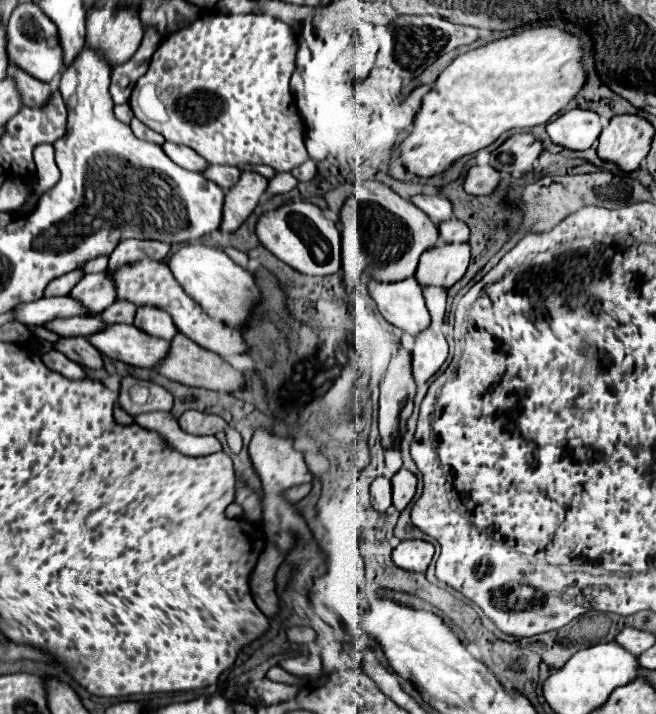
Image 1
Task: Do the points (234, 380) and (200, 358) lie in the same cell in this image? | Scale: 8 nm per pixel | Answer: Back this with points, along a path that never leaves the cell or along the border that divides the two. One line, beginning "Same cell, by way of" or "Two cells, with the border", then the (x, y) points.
Same cell, by way of (216, 371)

